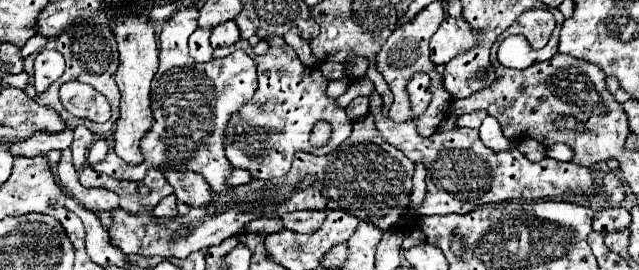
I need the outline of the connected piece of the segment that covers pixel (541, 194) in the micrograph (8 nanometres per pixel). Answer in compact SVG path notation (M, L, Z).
M416 73L408 83L407 92L411 102L413 118L405 124L395 124L389 116L383 116L383 98L373 90L369 96L369 114L373 114L377 130L385 142L399 148L413 162L421 162L427 168L427 196L417 214L467 214L479 204L503 202L511 198L549 198L559 194L591 194L595 192L595 182L591 170L583 170L571 162L557 162L553 158L543 158L541 162L529 162L517 148L495 152L489 150L475 128L454 128L445 132L435 132L431 138L419 136L416 119L423 114L430 101L430 77Z

